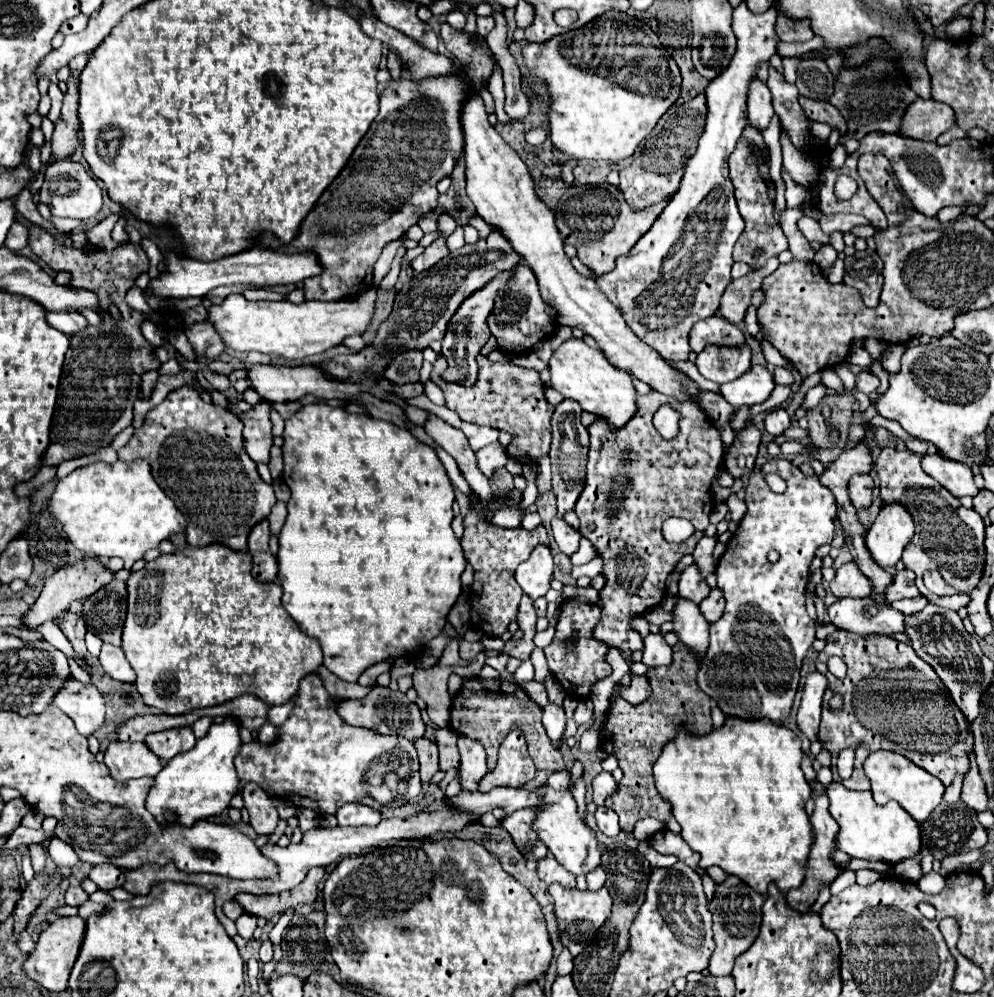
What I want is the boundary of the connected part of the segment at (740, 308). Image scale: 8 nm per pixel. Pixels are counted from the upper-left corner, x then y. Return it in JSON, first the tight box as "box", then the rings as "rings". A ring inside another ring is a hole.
{"box":[718,257,778,325],"rings":[[[772,257],[772,259],[766,261],[766,265],[762,269],[756,269],[756,271],[748,273],[746,277],[732,279],[730,287],[722,295],[722,303],[718,307],[718,315],[724,317],[728,323],[738,325],[744,319],[744,313],[746,313],[746,309],[750,305],[752,293],[760,289],[762,279],[766,275],[770,275],[776,267],[778,267],[778,259]]]}

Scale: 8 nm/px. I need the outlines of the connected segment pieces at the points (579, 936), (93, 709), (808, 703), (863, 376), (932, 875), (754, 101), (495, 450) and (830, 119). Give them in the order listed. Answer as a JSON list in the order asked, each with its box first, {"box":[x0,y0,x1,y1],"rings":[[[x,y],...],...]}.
[{"box":[548,885,612,957],"rings":[[[550,885],[548,893],[554,901],[554,913],[558,917],[558,929],[560,929],[560,941],[562,945],[576,957],[584,951],[584,947],[592,941],[596,931],[604,925],[604,921],[610,917],[612,909],[612,897],[606,887],[600,891],[578,891],[578,889],[566,889],[562,885]]]},{"box":[54,679,104,737],"rings":[[[76,679],[66,681],[66,687],[54,697],[54,705],[76,723],[78,733],[84,737],[96,733],[104,723],[104,697],[92,683],[82,685]]]},{"box":[798,671,826,741],"rings":[[[818,671],[810,673],[802,691],[802,701],[800,701],[800,709],[798,709],[798,729],[810,739],[816,741],[818,739],[818,725],[820,725],[820,713],[822,713],[822,695],[826,691],[826,677]]]},{"box":[856,371,880,395],"rings":[[[862,371],[862,373],[856,375],[856,391],[862,391],[862,393],[870,395],[870,393],[874,393],[878,389],[878,385],[880,385],[880,379],[876,375],[872,375],[872,373]]]},{"box":[917,871,946,894],"rings":[[[935,871],[929,872],[917,882],[919,888],[928,894],[938,894],[946,884],[946,879]]]},{"box":[748,77,774,129],"rings":[[[754,77],[748,85],[748,121],[756,129],[766,129],[774,115],[770,91],[764,81]]]},{"box":[476,441,506,477],"rings":[[[496,441],[492,445],[486,445],[482,449],[476,451],[476,461],[482,473],[488,473],[488,477],[494,475],[494,471],[502,465],[506,465],[506,455],[504,455],[504,447]]]},{"box":[800,99,846,137],"rings":[[[800,99],[800,105],[806,113],[808,119],[812,121],[818,121],[818,123],[826,123],[830,125],[832,129],[840,131],[842,137],[846,137],[846,123],[844,123],[844,117],[830,105],[830,103],[818,103],[818,101],[812,101],[812,99]]]}]

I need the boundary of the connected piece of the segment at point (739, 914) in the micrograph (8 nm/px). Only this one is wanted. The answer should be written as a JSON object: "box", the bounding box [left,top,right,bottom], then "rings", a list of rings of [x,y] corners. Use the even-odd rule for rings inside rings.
{"box":[708,877,764,977],"rings":[[[728,877],[722,885],[716,885],[714,899],[708,903],[708,909],[714,917],[714,941],[716,941],[716,951],[708,967],[712,975],[716,977],[730,975],[736,957],[742,955],[756,941],[760,923],[762,923],[762,911],[760,911],[762,903],[764,903],[764,897],[760,893],[754,893],[738,877]]]}

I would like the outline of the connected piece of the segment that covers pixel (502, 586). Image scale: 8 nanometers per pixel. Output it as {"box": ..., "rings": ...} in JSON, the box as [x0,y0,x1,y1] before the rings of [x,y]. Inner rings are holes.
{"box":[460,505,548,637],"rings":[[[470,505],[470,513],[464,517],[464,535],[460,539],[464,555],[474,569],[474,585],[472,585],[472,627],[480,629],[486,635],[500,637],[508,631],[508,625],[516,621],[518,605],[522,599],[520,585],[514,579],[514,571],[520,561],[526,561],[536,545],[548,545],[548,533],[544,525],[538,525],[532,531],[524,527],[504,529],[488,523],[486,517],[478,515],[474,505]]]}

